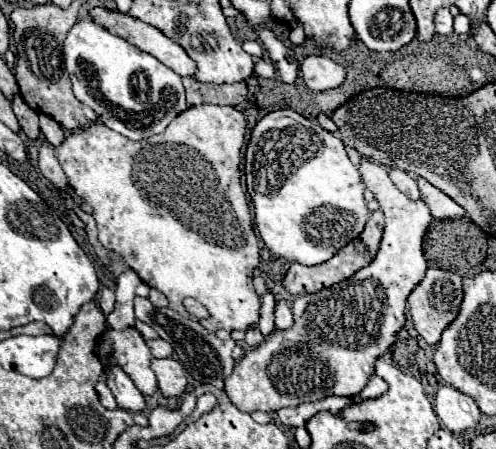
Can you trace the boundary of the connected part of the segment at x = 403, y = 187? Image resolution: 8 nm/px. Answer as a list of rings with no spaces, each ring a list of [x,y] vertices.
[[[394,168],[394,170],[390,170],[390,178],[392,178],[392,182],[396,184],[396,188],[398,188],[402,194],[406,194],[410,200],[418,200],[418,198],[420,198],[418,184],[416,184],[414,176],[410,176],[408,172]]]

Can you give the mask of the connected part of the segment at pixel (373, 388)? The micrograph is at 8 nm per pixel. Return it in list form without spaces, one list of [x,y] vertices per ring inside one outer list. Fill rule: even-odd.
[[[372,376],[372,380],[366,384],[366,388],[364,388],[354,400],[360,402],[360,400],[368,400],[368,398],[378,398],[378,396],[382,396],[386,390],[388,390],[388,384],[386,384],[380,376]]]

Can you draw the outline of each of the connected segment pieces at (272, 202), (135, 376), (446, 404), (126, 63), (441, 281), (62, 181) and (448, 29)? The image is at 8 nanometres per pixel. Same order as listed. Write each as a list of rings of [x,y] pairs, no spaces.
[[[282,108],[266,114],[252,130],[246,158],[244,174],[248,184],[248,194],[254,202],[254,218],[264,244],[278,256],[286,260],[296,260],[306,266],[322,264],[332,258],[336,250],[352,242],[362,230],[370,216],[364,200],[364,184],[358,168],[350,162],[346,146],[332,132],[324,130],[316,120],[294,112],[292,108]]]
[[[106,324],[94,352],[104,368],[120,366],[144,396],[158,390],[158,380],[150,368],[150,348],[136,328],[114,330]]]
[[[448,384],[438,388],[434,396],[434,412],[438,420],[452,432],[476,428],[480,420],[480,408],[476,402]]]
[[[78,20],[70,28],[64,40],[64,66],[70,74],[74,96],[90,106],[108,128],[130,140],[162,134],[188,108],[182,80],[172,68],[92,20]]]
[[[428,268],[426,276],[420,284],[416,284],[416,288],[410,292],[408,296],[408,308],[410,308],[410,316],[414,322],[414,328],[418,330],[418,334],[428,342],[428,344],[438,344],[440,336],[444,332],[446,326],[450,326],[458,312],[460,312],[460,304],[464,298],[464,288],[462,288],[462,276],[442,270],[442,268]]]
[[[44,142],[44,144],[40,146],[38,168],[40,168],[40,172],[42,172],[42,174],[44,174],[44,176],[46,176],[46,178],[56,186],[56,190],[58,190],[58,192],[68,188],[66,174],[64,174],[62,166],[60,166],[60,162],[58,162],[56,154],[54,154],[54,148],[52,148],[48,142]]]
[[[438,8],[434,16],[434,26],[438,34],[452,34],[452,14],[448,8]]]

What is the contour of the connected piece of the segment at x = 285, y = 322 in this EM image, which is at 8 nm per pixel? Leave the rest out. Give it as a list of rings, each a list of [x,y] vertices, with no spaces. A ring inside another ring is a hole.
[[[278,300],[276,302],[276,328],[290,328],[292,326],[292,312],[286,300]]]

